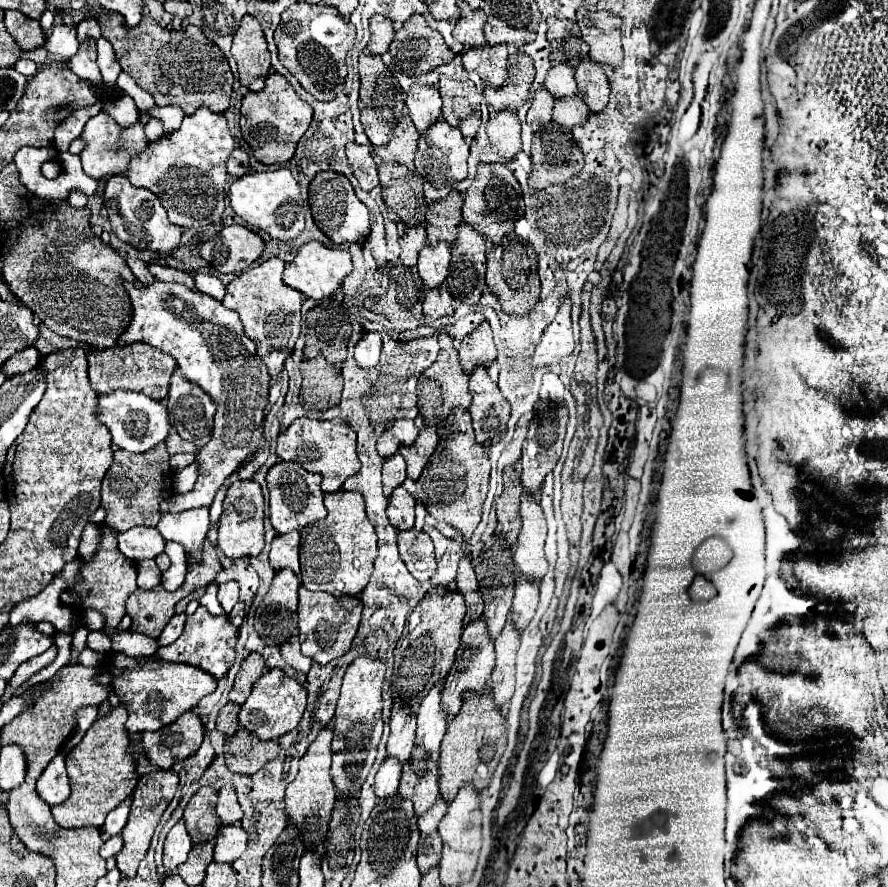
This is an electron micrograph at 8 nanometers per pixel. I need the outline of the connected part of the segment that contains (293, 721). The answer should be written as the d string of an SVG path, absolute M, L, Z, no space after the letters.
M272 668L254 682L252 694L242 704L242 710L238 714L240 726L250 732L256 732L260 740L278 740L280 736L296 728L298 720L302 718L302 712L306 710L306 698L308 690L298 680L286 676L280 668Z

